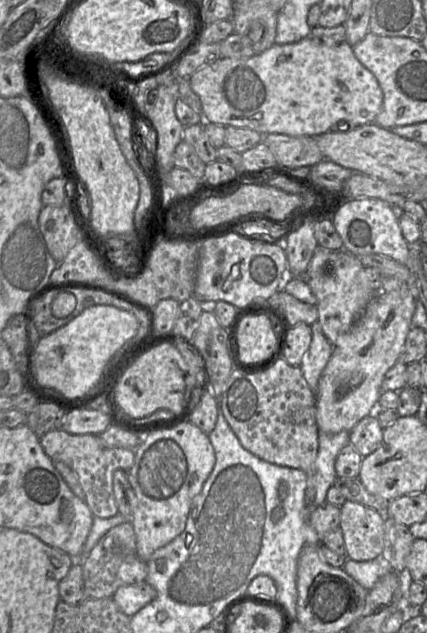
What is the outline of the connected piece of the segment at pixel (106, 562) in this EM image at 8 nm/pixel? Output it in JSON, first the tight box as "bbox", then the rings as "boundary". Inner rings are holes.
{"bbox":[82,521,148,598],"boundary":[[[125,521],[111,528],[93,547],[87,557],[82,559],[85,592],[89,598],[112,598],[116,590],[121,586],[137,585],[146,582],[148,573],[147,562],[142,560],[136,547],[136,535],[130,521]]]}

